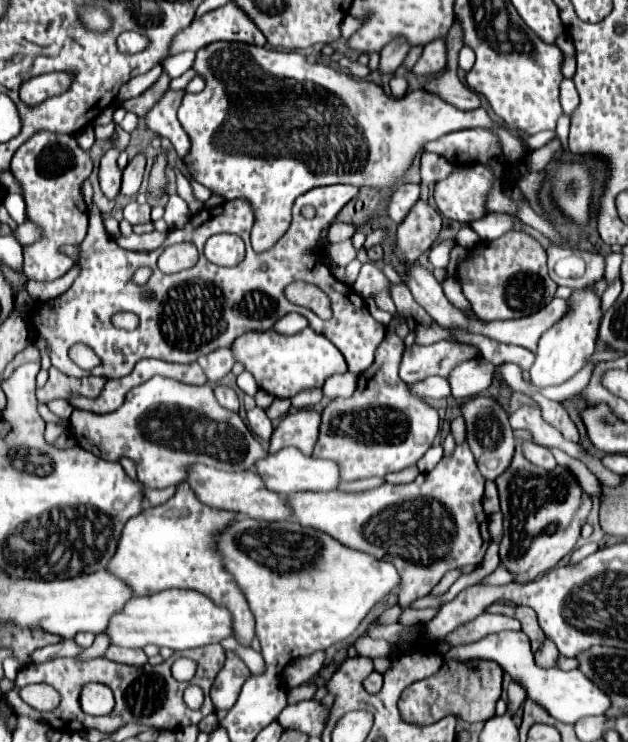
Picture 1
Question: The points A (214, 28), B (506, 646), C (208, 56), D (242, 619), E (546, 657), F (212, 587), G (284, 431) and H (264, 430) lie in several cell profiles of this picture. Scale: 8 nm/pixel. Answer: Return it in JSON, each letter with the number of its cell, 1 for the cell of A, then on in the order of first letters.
{"A":1,"B":2,"C":3,"D":4,"E":5,"F":4,"G":6,"H":7}

